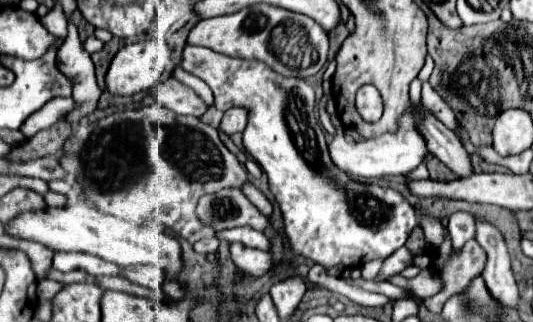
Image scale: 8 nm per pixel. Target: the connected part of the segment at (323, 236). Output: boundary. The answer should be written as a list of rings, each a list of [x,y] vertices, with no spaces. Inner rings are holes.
[[[206,47],[194,49],[194,61],[190,61],[194,67],[190,67],[188,71],[196,73],[196,77],[208,83],[208,87],[214,93],[214,105],[222,111],[228,111],[232,107],[242,107],[248,111],[248,125],[242,133],[242,145],[246,153],[250,153],[258,161],[258,165],[268,173],[270,191],[274,193],[284,215],[284,233],[288,237],[288,247],[292,253],[304,255],[306,259],[322,267],[344,265],[348,269],[360,269],[370,259],[386,259],[406,243],[410,231],[418,225],[414,207],[390,187],[364,185],[352,181],[348,175],[332,167],[328,145],[324,139],[324,129],[318,119],[316,93],[310,83],[296,77],[284,77],[260,61],[234,59],[210,51]]]

